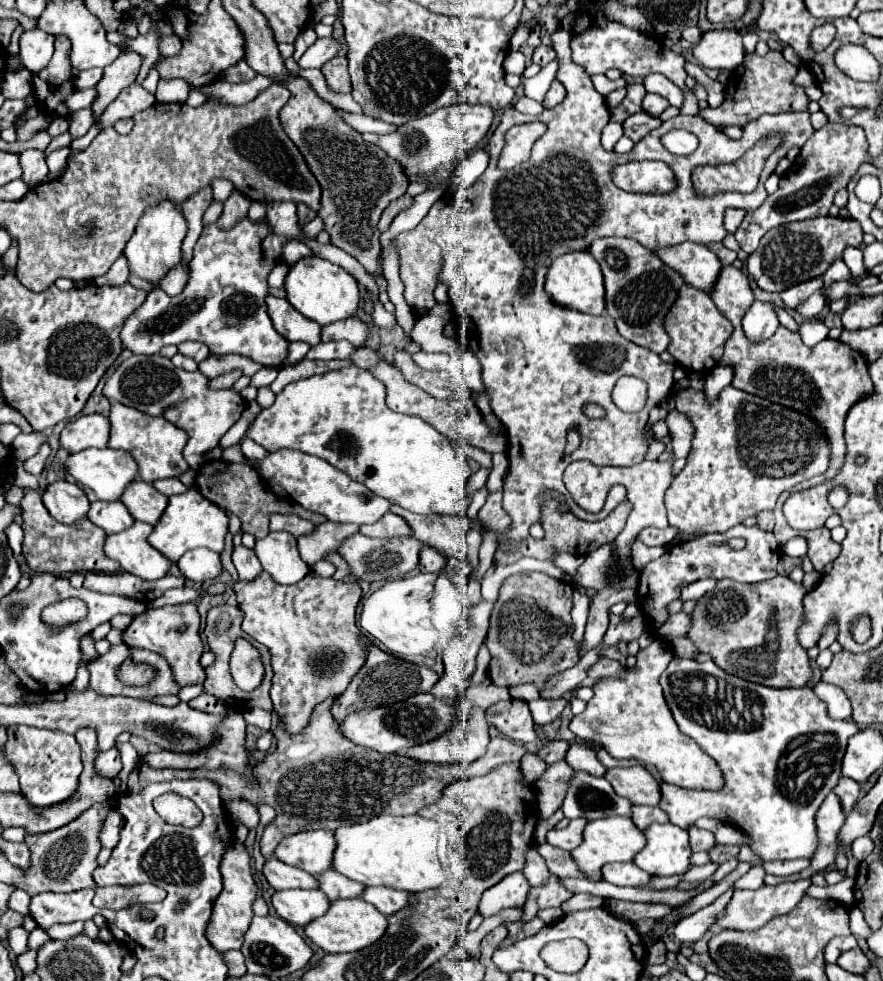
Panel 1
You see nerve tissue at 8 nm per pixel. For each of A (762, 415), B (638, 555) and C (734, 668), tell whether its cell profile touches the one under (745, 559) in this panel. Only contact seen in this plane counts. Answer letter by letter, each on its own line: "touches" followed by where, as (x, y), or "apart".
A: touches (722, 531)
B: touches (653, 559)
C: touches (746, 582)

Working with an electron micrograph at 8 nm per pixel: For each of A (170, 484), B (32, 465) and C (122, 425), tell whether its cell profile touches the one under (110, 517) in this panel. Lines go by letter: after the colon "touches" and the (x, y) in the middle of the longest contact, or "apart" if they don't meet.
A: apart
B: apart
C: apart

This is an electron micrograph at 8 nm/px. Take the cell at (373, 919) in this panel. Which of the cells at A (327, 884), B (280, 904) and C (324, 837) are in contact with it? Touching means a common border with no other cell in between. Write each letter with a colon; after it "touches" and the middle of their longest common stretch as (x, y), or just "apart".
A: touches (346, 898)
B: touches (320, 915)
C: apart

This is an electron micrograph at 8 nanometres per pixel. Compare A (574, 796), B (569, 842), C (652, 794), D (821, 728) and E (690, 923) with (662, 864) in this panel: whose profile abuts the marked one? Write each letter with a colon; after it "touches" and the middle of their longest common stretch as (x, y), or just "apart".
A: apart
B: apart
C: apart
D: touches (677, 825)
E: apart

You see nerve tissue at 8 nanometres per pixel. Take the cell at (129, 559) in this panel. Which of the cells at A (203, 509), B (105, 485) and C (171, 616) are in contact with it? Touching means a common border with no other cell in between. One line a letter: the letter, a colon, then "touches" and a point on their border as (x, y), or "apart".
A: touches (157, 548)
B: apart
C: apart

